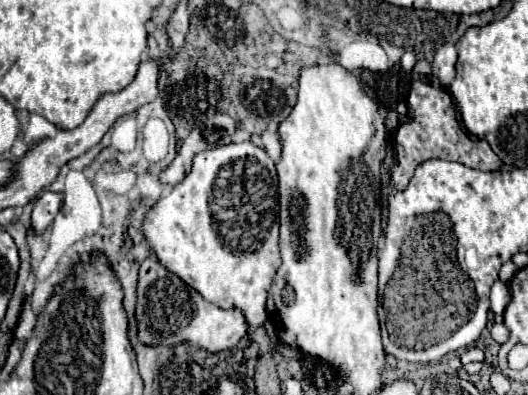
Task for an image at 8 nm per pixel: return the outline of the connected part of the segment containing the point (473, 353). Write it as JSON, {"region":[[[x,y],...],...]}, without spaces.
{"region":[[[466,347],[464,351],[460,351],[460,359],[462,359],[464,363],[484,361],[484,353],[482,353],[482,349],[478,349],[478,347]]]}

